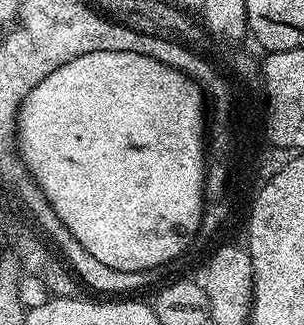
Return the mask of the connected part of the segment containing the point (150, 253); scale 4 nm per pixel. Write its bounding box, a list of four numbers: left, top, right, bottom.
[18,51,205,271]

